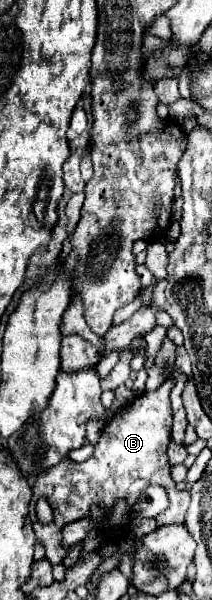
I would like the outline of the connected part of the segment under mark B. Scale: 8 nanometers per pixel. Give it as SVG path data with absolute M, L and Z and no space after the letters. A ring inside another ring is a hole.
M166 379L156 391L142 393L134 399L132 405L122 407L116 415L118 419L112 419L106 423L100 441L94 447L94 453L84 461L76 463L72 459L66 459L64 463L58 463L56 467L44 471L38 475L36 485L32 487L32 501L30 501L30 519L34 533L38 541L42 541L46 549L46 557L52 565L58 565L64 561L68 555L68 549L62 547L62 533L60 527L66 525L68 521L78 521L84 517L90 517L92 505L102 511L102 517L98 519L98 525L102 533L110 539L116 541L118 535L122 533L122 519L128 519L132 513L134 503L140 497L140 491L144 491L152 483L160 483L166 487L168 493L172 493L172 503L170 507L156 517L158 525L182 525L190 495L188 491L176 489L176 483L170 477L170 465L166 457L166 447L170 443L170 431L172 431L172 407L170 407L170 389L172 381ZM36 497L48 497L48 503L54 509L54 525L40 525L36 521Z

